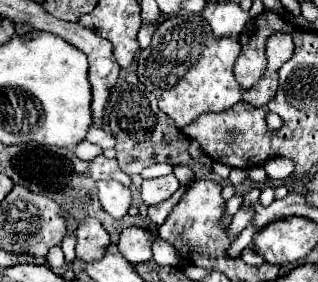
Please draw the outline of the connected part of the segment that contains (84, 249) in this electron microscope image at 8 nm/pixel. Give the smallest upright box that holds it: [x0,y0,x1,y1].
[74,218,110,262]

